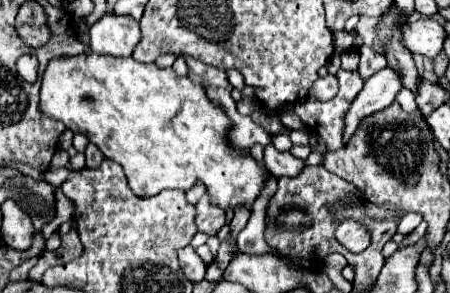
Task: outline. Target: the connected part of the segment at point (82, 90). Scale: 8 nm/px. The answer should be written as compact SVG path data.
M93 51L87 53L87 55L75 55L75 57L69 57L69 55L63 55L63 57L57 57L57 59L51 59L45 73L43 73L43 85L41 85L41 101L39 101L39 111L45 115L45 117L51 117L51 119L57 119L57 121L63 121L67 129L71 129L73 133L83 133L87 135L87 139L91 143L95 143L101 153L119 163L127 175L127 181L129 181L129 187L133 189L135 195L139 197L149 197L149 195L157 195L159 191L163 189L183 189L183 191L189 191L193 187L193 183L199 179L205 183L207 187L207 195L211 199L211 203L223 207L223 209L235 209L237 205L245 205L251 209L255 197L261 193L261 187L267 179L265 175L265 169L259 167L255 163L255 159L251 155L241 155L241 151L235 151L227 145L227 129L229 129L229 119L227 115L207 99L203 87L195 85L189 77L179 77L175 75L173 69L159 69L155 63L139 63L135 61L133 57L127 57L127 59L121 59L121 57L111 57L111 55L95 55Z

